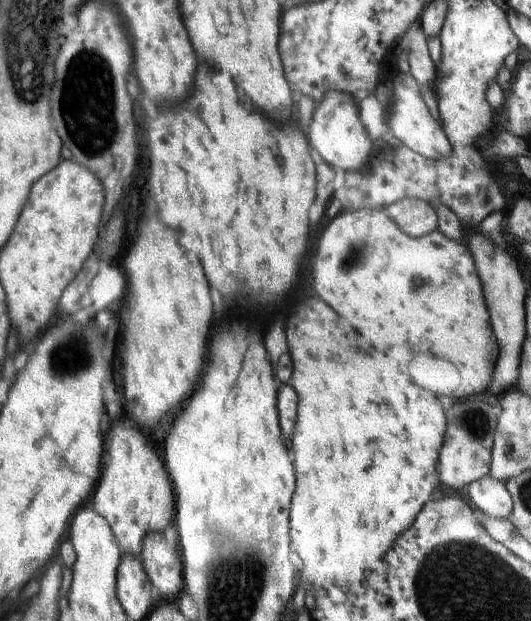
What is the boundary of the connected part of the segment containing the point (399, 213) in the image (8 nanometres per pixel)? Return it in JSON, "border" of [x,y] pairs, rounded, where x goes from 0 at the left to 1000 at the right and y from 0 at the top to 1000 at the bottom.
{"border":[[[757,317],[731,330],[725,343],[768,380],[800,380],[825,370],[827,351],[817,332],[785,319]]]}

